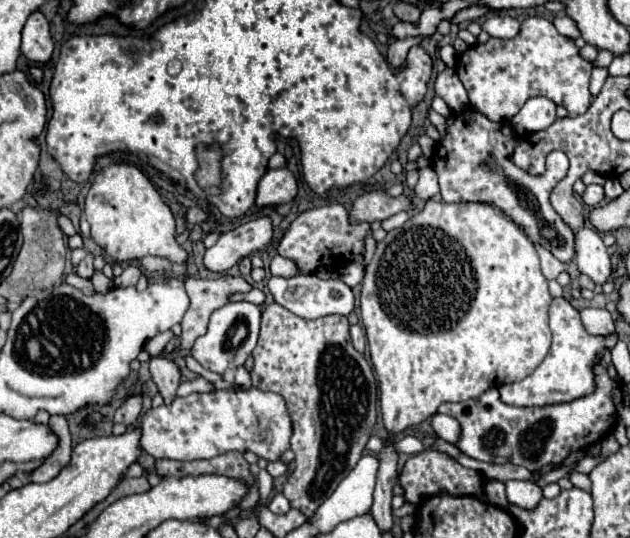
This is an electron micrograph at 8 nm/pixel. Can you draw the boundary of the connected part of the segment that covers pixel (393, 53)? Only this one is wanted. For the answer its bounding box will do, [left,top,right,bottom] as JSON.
[388,37,420,67]

